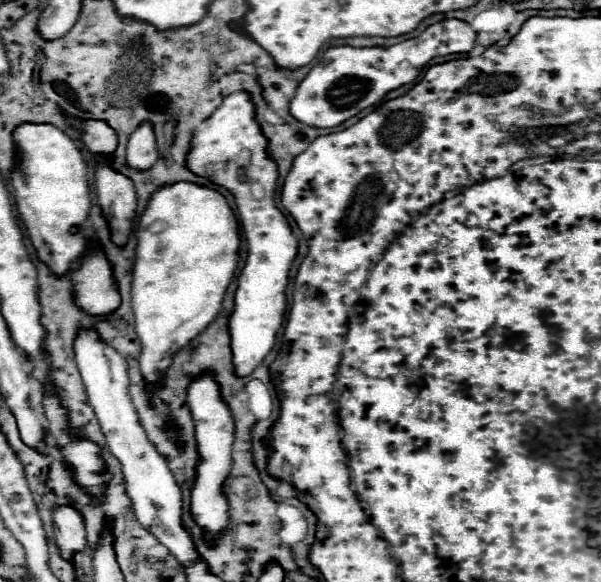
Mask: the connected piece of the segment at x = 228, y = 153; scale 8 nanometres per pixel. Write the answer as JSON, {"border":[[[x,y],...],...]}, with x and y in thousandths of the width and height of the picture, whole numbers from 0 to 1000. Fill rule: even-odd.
{"border":[[[411,155],[381,162],[371,179],[354,192],[354,199],[324,220],[311,285],[321,296],[351,306],[358,316],[374,320],[391,337],[398,357],[414,440],[398,474],[391,533],[381,546],[381,567],[391,639],[398,639],[398,646],[411,646],[438,622],[438,615],[458,591],[478,522],[474,495],[481,481],[481,460],[488,443],[494,440],[498,423],[478,375],[458,354],[454,337],[464,302],[461,278],[448,268],[448,241],[438,230],[434,213],[428,210],[424,179]],[[424,323],[434,323],[438,333],[428,337]]]}

